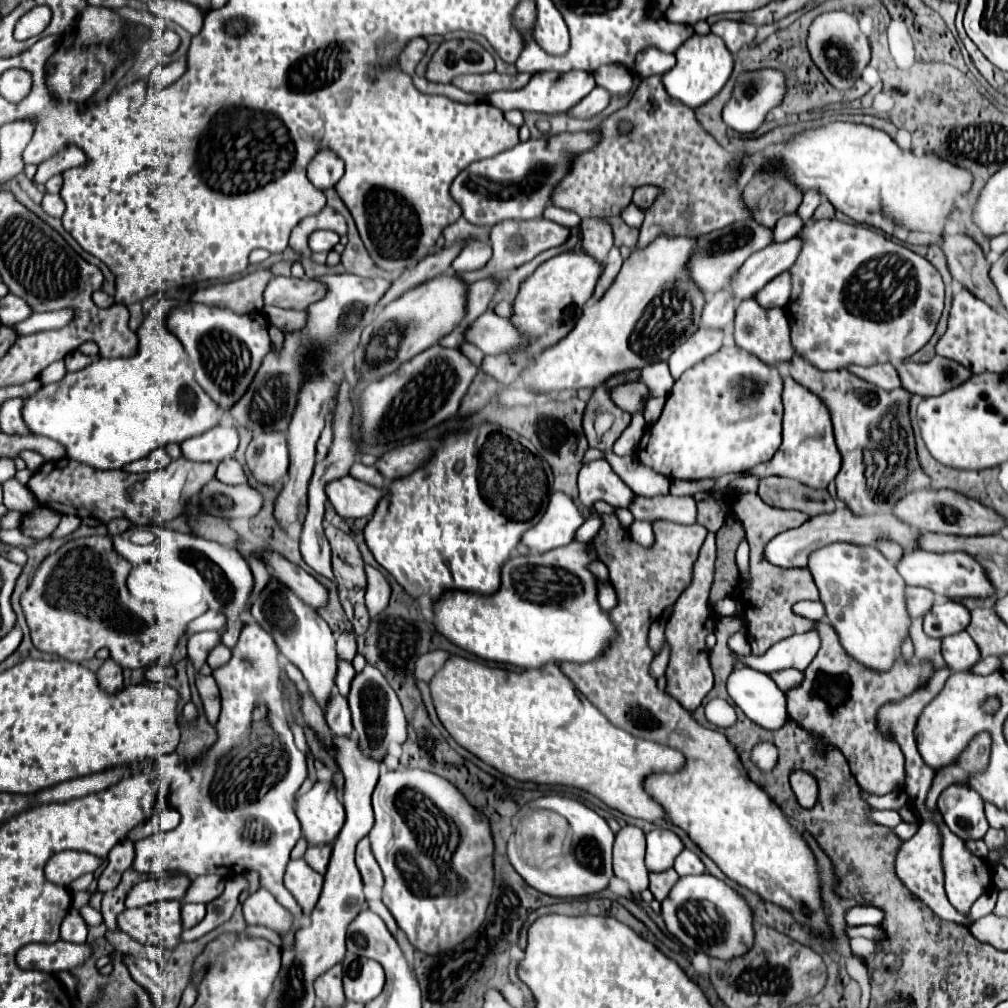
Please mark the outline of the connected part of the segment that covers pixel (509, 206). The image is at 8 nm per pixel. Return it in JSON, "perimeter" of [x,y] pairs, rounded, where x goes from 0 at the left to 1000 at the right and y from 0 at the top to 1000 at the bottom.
{"perimeter":[[[560,131],[554,135],[544,135],[524,141],[466,163],[458,175],[454,175],[446,187],[448,196],[458,204],[460,216],[472,224],[490,224],[498,218],[528,218],[536,216],[556,179],[567,169],[567,159],[571,153],[585,149],[594,140],[592,132]]]}

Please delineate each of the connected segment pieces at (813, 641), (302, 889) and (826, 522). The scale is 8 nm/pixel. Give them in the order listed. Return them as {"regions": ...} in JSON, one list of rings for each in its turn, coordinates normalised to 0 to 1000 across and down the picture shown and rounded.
{"regions":[[[[800,627],[800,629],[792,629],[786,633],[780,633],[772,639],[768,639],[762,647],[758,647],[756,651],[736,651],[736,649],[726,649],[728,655],[732,655],[736,661],[748,663],[752,667],[758,669],[768,669],[774,665],[798,665],[810,651],[813,643],[813,633],[810,627]]],[[[302,851],[286,855],[284,867],[282,867],[282,879],[290,885],[294,895],[300,899],[302,907],[308,907],[312,903],[319,877],[321,877],[319,867],[312,865]]],[[[831,502],[827,508],[823,510],[812,510],[806,512],[802,518],[798,518],[792,524],[780,526],[772,532],[768,532],[760,544],[758,544],[758,552],[760,556],[764,556],[764,560],[774,562],[774,563],[798,563],[802,558],[802,550],[827,540],[827,538],[843,538],[843,540],[867,540],[871,534],[879,532],[889,536],[897,546],[905,548],[907,546],[907,536],[911,530],[909,526],[905,526],[901,520],[893,518],[891,514],[887,514],[885,510],[877,510],[877,512],[851,512],[847,508],[843,508],[843,504],[839,502]]]]}

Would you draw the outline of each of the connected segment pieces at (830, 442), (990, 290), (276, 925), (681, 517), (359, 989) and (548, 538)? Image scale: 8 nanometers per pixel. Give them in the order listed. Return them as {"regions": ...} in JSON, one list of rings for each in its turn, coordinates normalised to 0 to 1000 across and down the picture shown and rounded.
{"regions":[[[[784,373],[776,375],[778,387],[776,387],[776,401],[778,401],[778,421],[776,421],[776,440],[766,456],[752,460],[744,466],[746,472],[758,474],[758,472],[778,472],[788,474],[796,478],[802,484],[819,484],[833,466],[833,448],[827,438],[825,431],[825,419],[823,411],[817,405],[815,397],[812,397],[810,391],[806,391],[796,381],[788,379]]],[[[937,232],[933,246],[938,252],[938,260],[944,276],[956,282],[966,294],[970,294],[972,298],[994,310],[986,282],[980,276],[982,262],[978,260],[972,244],[962,234]]],[[[260,879],[244,891],[244,895],[240,897],[240,905],[242,905],[244,917],[260,917],[274,923],[276,927],[284,925],[284,921],[288,921],[288,915],[290,915],[290,909],[286,907],[286,903],[280,901],[274,895],[274,891]]],[[[631,492],[631,496],[625,500],[625,508],[631,516],[651,518],[651,516],[663,516],[669,520],[690,520],[690,498],[685,492],[649,492],[649,494],[637,494]]],[[[343,946],[341,958],[341,986],[347,994],[363,996],[371,992],[381,980],[381,962],[375,954],[351,946]]],[[[548,488],[542,510],[518,532],[518,538],[530,548],[544,548],[565,540],[577,520],[579,512],[573,500],[560,488]]]]}

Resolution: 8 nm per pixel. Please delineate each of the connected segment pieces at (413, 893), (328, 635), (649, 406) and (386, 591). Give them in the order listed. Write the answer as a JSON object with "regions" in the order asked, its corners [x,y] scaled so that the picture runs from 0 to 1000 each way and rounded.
{"regions":[[[[399,762],[377,768],[375,780],[369,788],[373,817],[365,831],[369,845],[381,865],[379,895],[389,905],[395,919],[403,925],[407,937],[423,946],[435,946],[464,931],[476,921],[488,885],[488,847],[490,837],[486,819],[480,808],[470,804],[462,792],[435,768]]],[[[268,573],[264,583],[254,591],[248,603],[252,615],[272,633],[276,645],[298,663],[302,669],[310,690],[315,694],[317,700],[323,698],[327,688],[331,687],[331,671],[333,671],[333,635],[329,625],[325,623],[323,615],[319,615],[312,603],[302,599],[284,579],[274,573]]],[[[648,394],[642,399],[638,412],[643,422],[646,422],[653,417],[660,399],[660,394]]],[[[363,562],[365,571],[365,585],[363,585],[363,603],[367,611],[375,611],[375,607],[381,607],[387,593],[387,579],[383,573],[369,562]]]]}

